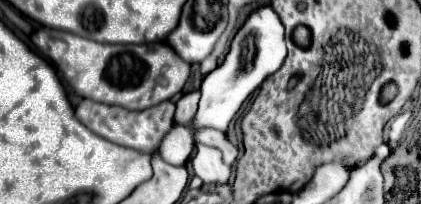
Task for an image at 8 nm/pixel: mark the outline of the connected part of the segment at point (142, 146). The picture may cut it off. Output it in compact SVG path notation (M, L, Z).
M82 100L76 108L76 118L86 128L90 128L94 134L98 134L118 146L126 146L126 148L146 152L146 154L156 152L160 146L160 140L172 130L172 126L174 126L172 116L174 116L174 102L170 102L170 100L160 102L152 108L140 110L140 112L130 112L120 106L106 106L106 104L92 102L92 100Z

